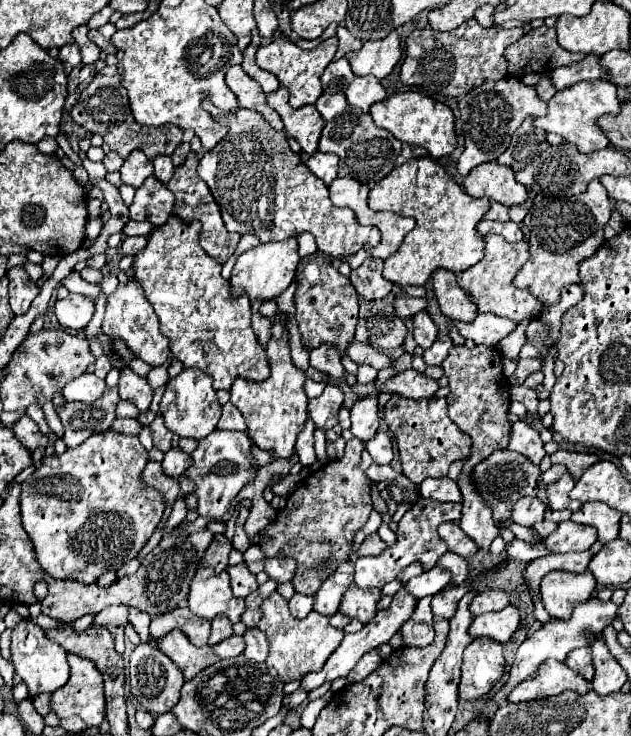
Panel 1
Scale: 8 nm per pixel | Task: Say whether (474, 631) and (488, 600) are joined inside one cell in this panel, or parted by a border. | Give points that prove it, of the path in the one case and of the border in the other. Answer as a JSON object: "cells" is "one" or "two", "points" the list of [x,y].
{"cells":"two","points":[[474,617],[478,617],[479,615],[484,615],[490,612],[502,611],[503,609],[505,609],[505,607],[508,607],[510,604]]}

